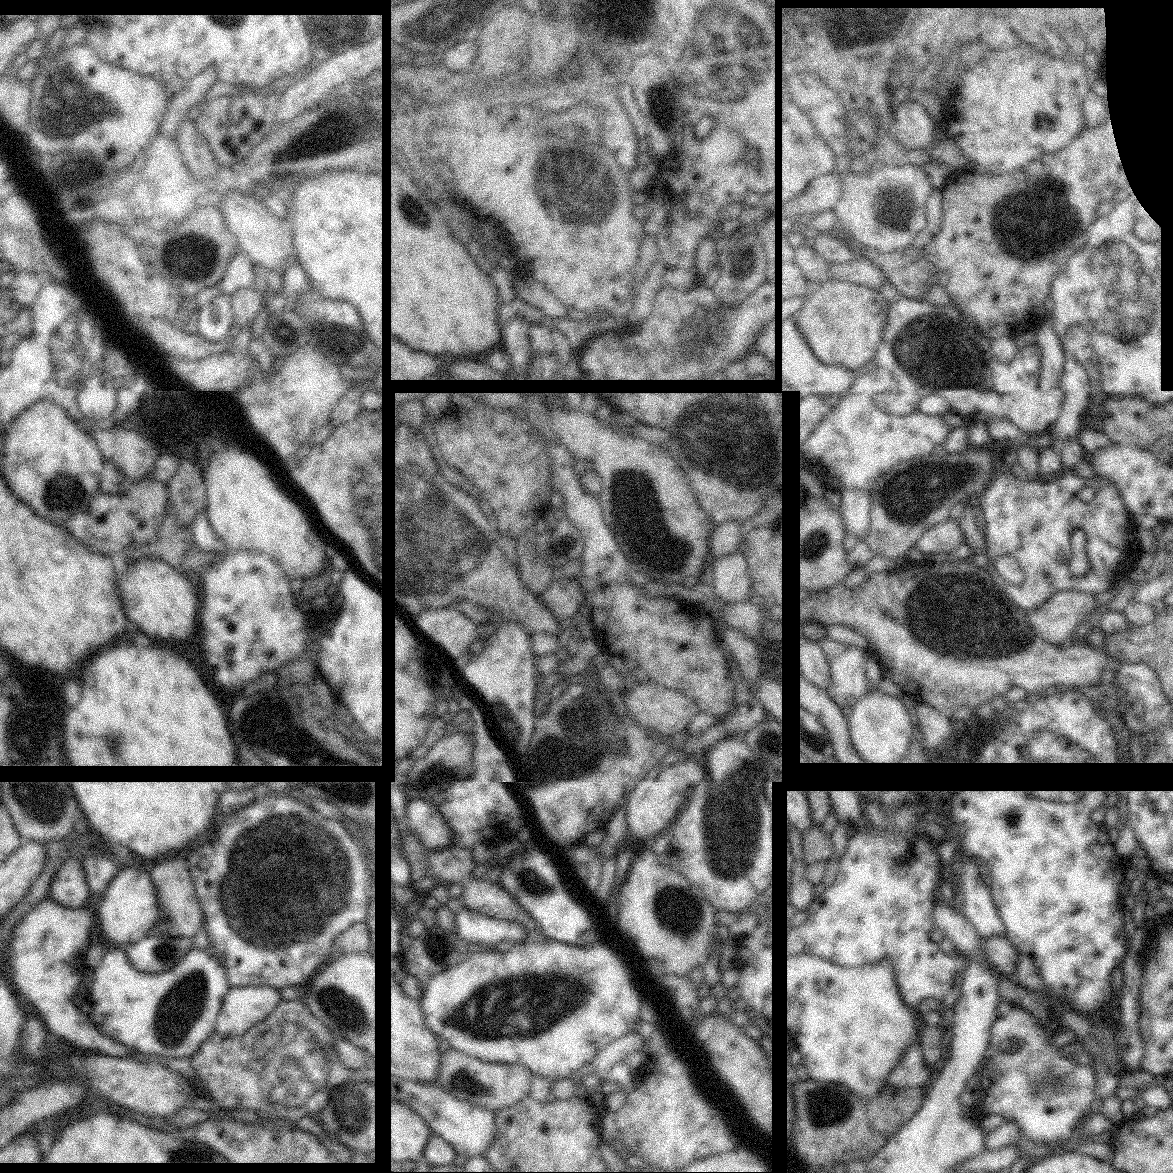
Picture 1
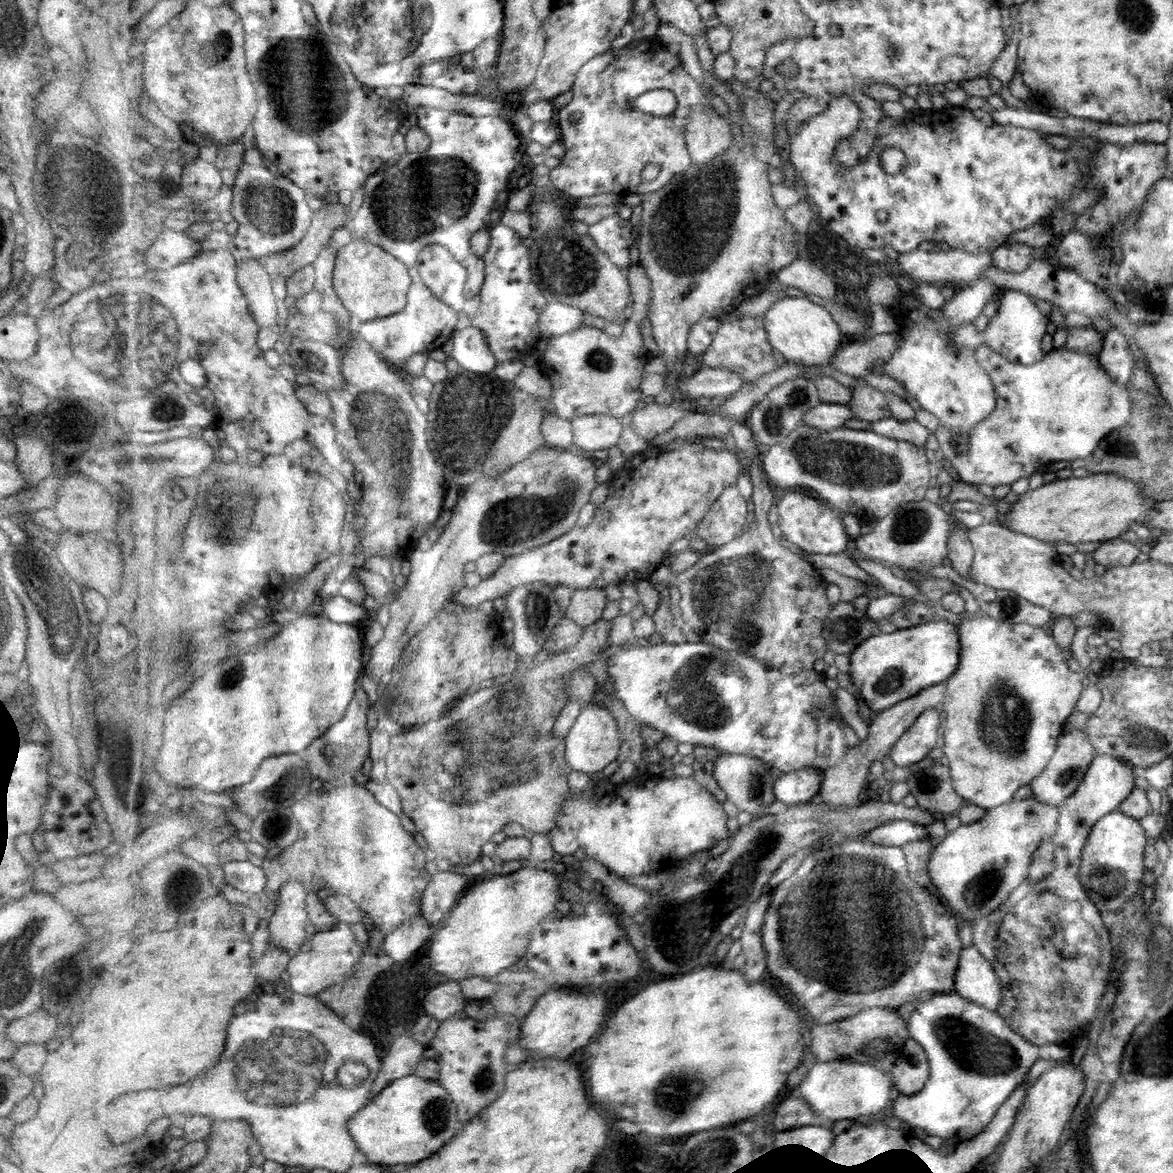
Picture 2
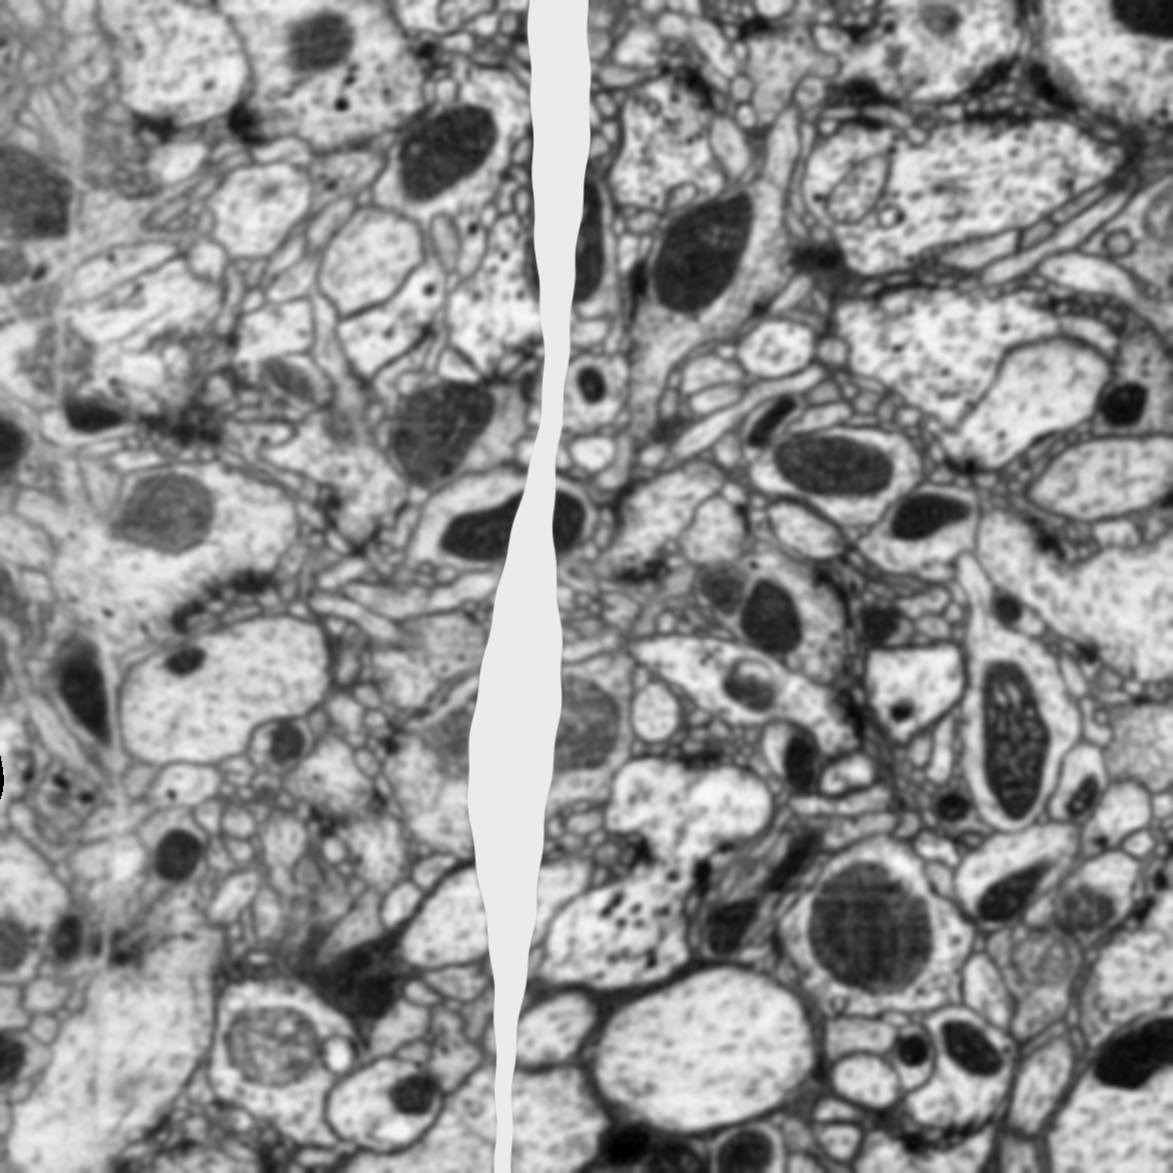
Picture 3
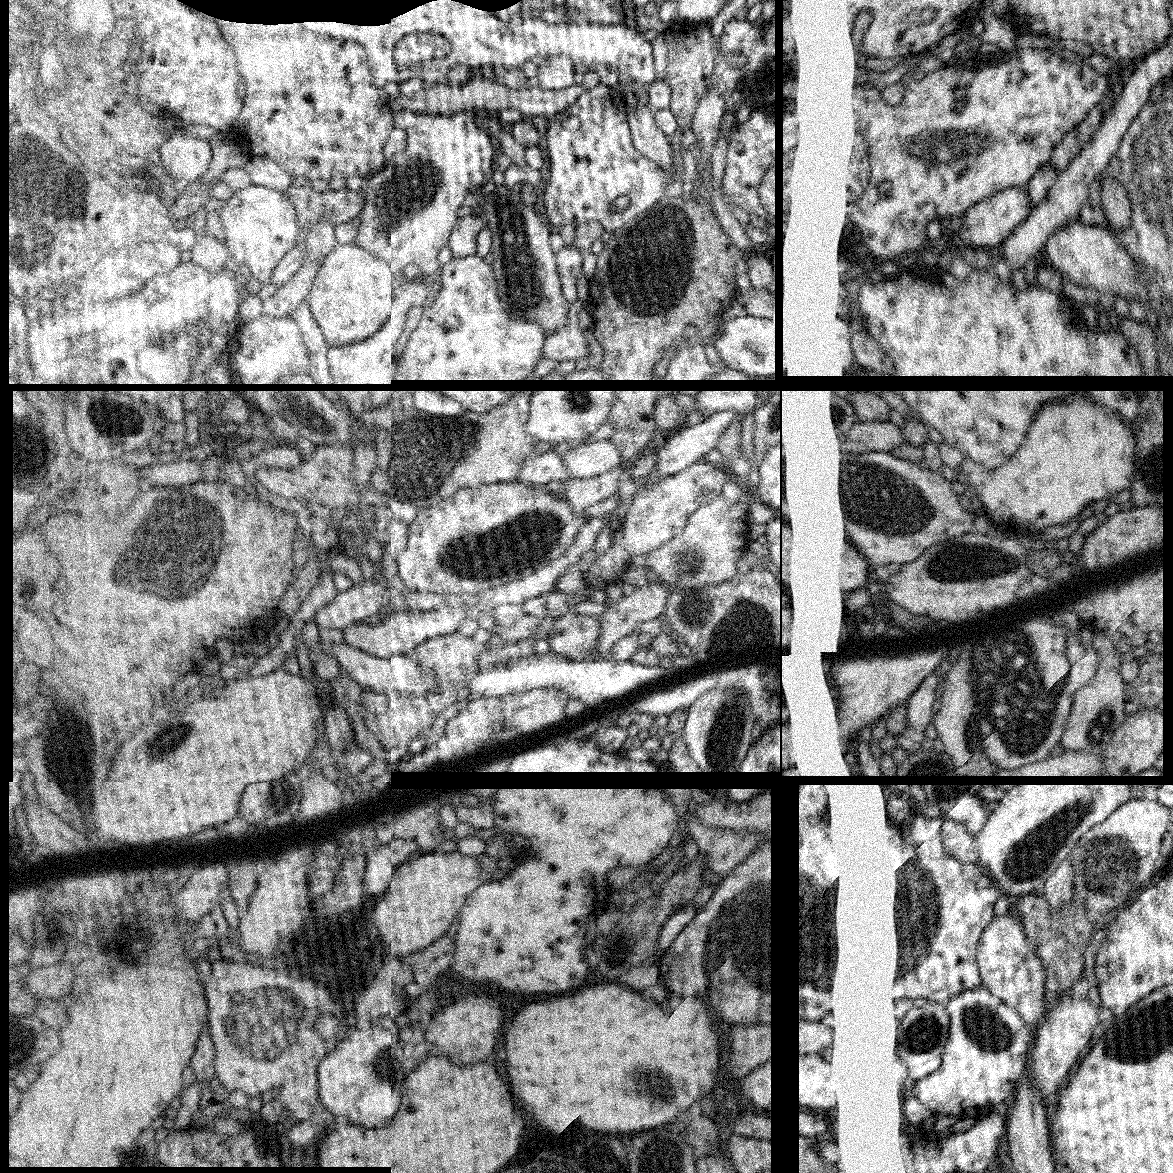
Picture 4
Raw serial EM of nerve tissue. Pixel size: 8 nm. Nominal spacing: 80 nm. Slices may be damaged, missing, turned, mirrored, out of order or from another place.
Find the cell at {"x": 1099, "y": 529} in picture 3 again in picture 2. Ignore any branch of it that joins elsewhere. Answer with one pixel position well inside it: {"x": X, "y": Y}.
{"x": 1115, "y": 554}

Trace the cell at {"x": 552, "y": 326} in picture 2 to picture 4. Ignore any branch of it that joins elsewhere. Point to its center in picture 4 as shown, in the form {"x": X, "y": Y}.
{"x": 567, "y": 344}

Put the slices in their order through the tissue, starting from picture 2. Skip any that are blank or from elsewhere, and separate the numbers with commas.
2, 1, 3, 4

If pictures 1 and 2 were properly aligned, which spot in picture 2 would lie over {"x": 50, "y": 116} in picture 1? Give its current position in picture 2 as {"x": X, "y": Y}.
{"x": 6, "y": 992}

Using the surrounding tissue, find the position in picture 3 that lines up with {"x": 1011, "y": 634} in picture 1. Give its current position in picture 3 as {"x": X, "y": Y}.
{"x": 733, "y": 211}

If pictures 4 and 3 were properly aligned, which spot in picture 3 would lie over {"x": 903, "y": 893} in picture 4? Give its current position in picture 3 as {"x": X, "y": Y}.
{"x": 894, "y": 917}

